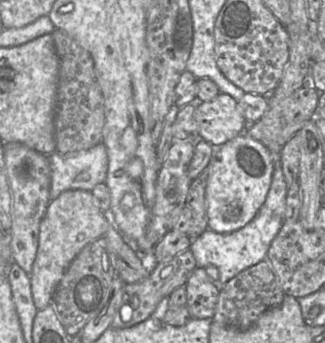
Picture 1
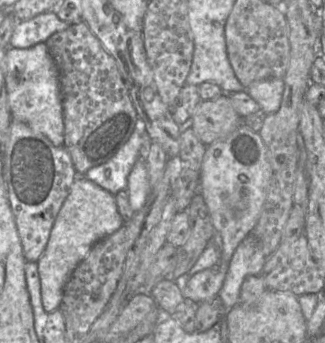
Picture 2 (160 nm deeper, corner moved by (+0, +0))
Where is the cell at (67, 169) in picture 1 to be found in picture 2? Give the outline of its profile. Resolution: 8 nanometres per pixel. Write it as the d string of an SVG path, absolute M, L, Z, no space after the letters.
M138 120L130 138L107 162L92 167L85 175L79 176L86 177L113 195L126 190L129 173L141 156L146 161L151 141L145 126Z

